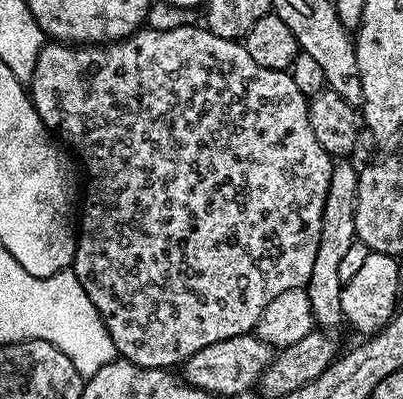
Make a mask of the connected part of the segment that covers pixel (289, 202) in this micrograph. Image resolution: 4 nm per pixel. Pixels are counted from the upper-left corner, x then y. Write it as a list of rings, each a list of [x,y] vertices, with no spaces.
[[[202,25],[199,26],[171,26],[168,30],[147,30],[140,28],[127,38],[119,42],[105,42],[102,44],[72,44],[70,42],[48,41],[37,56],[37,68],[33,68],[33,76],[29,83],[29,99],[35,111],[39,113],[39,119],[46,124],[48,130],[52,131],[54,137],[60,143],[69,145],[75,149],[74,157],[83,161],[83,166],[87,169],[87,191],[81,194],[81,209],[77,214],[77,241],[75,242],[75,261],[73,272],[85,288],[93,308],[101,316],[105,328],[115,345],[115,354],[120,359],[132,362],[138,366],[144,366],[150,370],[161,370],[164,368],[175,368],[187,361],[189,356],[201,352],[201,348],[209,348],[209,344],[217,344],[221,340],[229,340],[233,336],[250,334],[258,327],[259,318],[265,312],[265,308],[281,292],[290,290],[302,290],[311,279],[313,272],[313,260],[317,260],[317,244],[321,240],[321,220],[323,219],[323,209],[325,208],[325,196],[327,195],[327,180],[329,177],[329,167],[332,165],[333,158],[317,144],[317,136],[313,136],[313,128],[309,124],[309,112],[307,104],[308,95],[303,94],[293,84],[290,73],[285,70],[274,70],[273,68],[261,68],[253,56],[249,56],[246,45],[239,40],[225,40],[221,36],[213,36]]]

